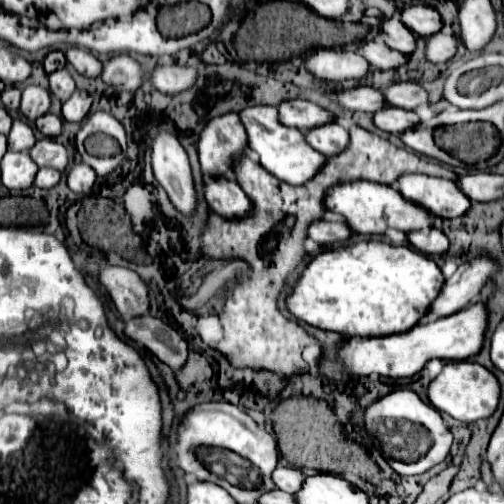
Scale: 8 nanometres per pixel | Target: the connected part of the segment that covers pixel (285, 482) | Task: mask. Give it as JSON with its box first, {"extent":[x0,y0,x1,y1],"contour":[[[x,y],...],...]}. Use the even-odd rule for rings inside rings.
{"extent":[272,467,304,493],"contour":[[[276,467],[276,471],[272,473],[274,485],[286,493],[298,491],[298,487],[302,485],[302,479],[304,479],[304,473],[292,467]]]}

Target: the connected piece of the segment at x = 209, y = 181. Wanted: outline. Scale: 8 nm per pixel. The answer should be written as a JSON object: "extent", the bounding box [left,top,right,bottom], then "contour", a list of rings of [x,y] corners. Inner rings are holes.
{"extent":[202,177,252,217],"contour":[[[204,177],[202,189],[210,209],[222,217],[242,217],[252,207],[240,185],[228,177]]]}

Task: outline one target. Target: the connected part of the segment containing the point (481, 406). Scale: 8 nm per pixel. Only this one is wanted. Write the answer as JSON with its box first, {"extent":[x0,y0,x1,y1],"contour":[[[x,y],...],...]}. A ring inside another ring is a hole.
{"extent":[428,361,500,423],"contour":[[[448,361],[440,375],[430,383],[428,387],[428,399],[438,409],[448,413],[450,417],[466,423],[466,421],[478,421],[482,417],[490,417],[500,399],[500,385],[496,377],[482,365],[472,361]]]}

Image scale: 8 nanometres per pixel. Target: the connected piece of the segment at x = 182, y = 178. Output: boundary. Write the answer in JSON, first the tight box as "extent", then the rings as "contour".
{"extent":[152,131,196,215],"contour":[[[158,131],[152,139],[152,169],[176,209],[190,215],[196,207],[190,163],[176,135]]]}

